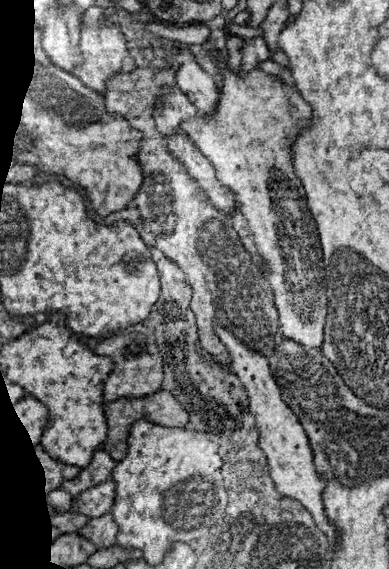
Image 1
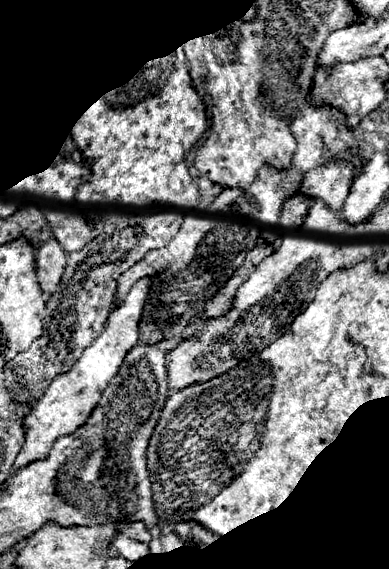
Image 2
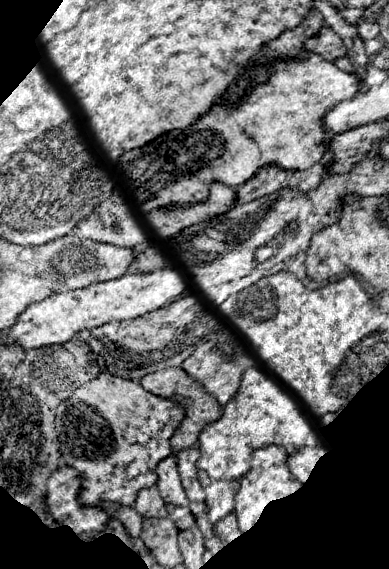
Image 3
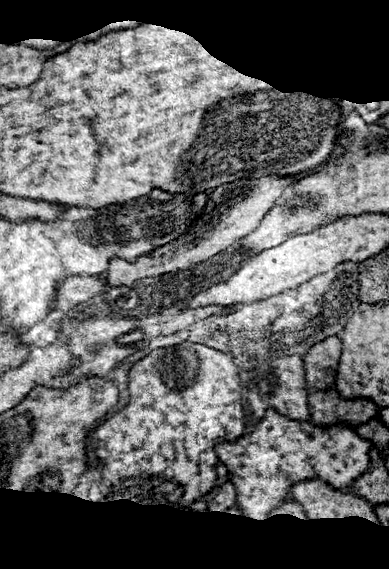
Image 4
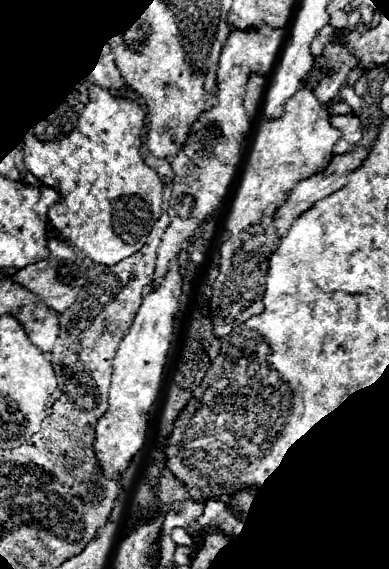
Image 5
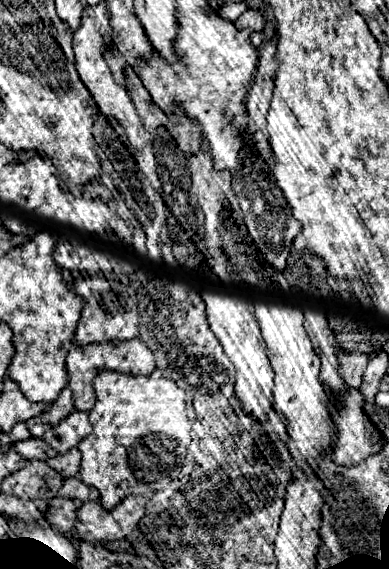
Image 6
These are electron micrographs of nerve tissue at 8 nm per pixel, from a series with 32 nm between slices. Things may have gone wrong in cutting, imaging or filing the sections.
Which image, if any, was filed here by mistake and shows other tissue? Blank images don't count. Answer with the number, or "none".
none

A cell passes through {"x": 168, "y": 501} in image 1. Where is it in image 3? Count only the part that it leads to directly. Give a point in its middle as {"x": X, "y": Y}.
{"x": 114, "y": 432}

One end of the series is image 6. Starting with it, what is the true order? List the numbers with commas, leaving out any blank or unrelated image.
6, 5, 4, 3, 2, 1

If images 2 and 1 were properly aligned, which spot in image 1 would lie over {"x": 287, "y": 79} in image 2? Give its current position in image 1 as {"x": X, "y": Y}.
{"x": 67, "y": 96}

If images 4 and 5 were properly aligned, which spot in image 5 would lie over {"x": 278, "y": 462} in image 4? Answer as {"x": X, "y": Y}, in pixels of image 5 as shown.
{"x": 4, "y": 228}

